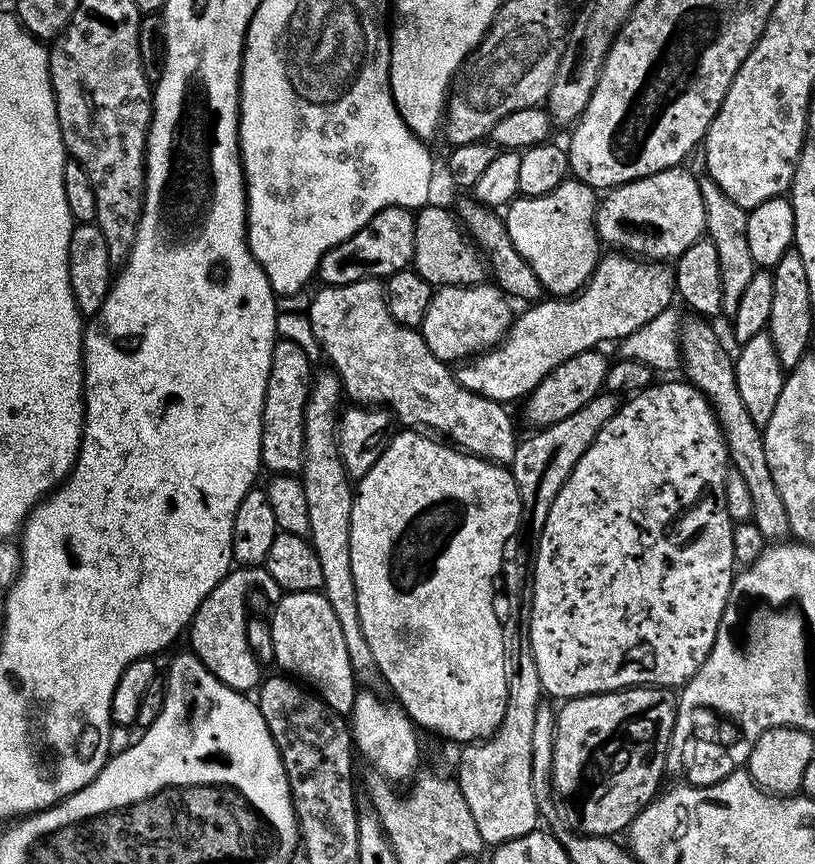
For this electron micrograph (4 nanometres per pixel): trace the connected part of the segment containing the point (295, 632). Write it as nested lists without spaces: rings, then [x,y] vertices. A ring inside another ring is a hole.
[[[321,591],[287,592],[281,597],[275,601],[268,620],[275,665],[279,665],[283,673],[295,676],[304,683],[332,710],[343,716],[349,715],[358,683],[334,608]]]

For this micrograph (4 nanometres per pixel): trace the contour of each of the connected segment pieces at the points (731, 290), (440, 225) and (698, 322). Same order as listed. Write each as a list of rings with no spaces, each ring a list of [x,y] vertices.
[[[704,178],[700,180],[702,202],[706,206],[707,239],[714,242],[718,250],[718,266],[722,269],[722,306],[723,315],[731,318],[738,310],[738,301],[742,299],[742,290],[750,283],[750,278],[758,271],[754,258],[750,258],[750,246],[746,239],[746,222],[749,209],[738,206],[734,198],[726,198],[726,194],[718,186],[718,182]]]
[[[432,202],[415,213],[411,267],[433,286],[458,287],[485,283],[490,276],[487,259],[481,255],[476,245],[470,242],[459,219],[449,209],[448,212]]]
[[[704,318],[685,319],[680,330],[680,359],[687,383],[693,384],[705,396],[716,413],[716,420],[724,431],[724,441],[728,447],[731,467],[742,474],[746,486],[754,501],[754,514],[751,522],[762,530],[762,538],[766,542],[784,542],[792,536],[790,517],[786,515],[786,506],[778,494],[778,486],[774,486],[774,477],[770,475],[770,466],[766,463],[766,446],[761,425],[750,418],[746,406],[742,406],[742,398],[738,395],[736,381],[736,365],[733,357],[728,356],[726,349],[720,345],[716,332],[709,321]]]

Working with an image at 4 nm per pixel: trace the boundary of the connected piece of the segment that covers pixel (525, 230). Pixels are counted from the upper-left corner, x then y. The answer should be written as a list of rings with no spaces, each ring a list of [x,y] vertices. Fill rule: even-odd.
[[[563,180],[545,196],[520,196],[503,213],[510,242],[520,257],[538,274],[545,293],[567,298],[580,291],[602,255],[602,241],[596,234],[597,189],[582,181]]]

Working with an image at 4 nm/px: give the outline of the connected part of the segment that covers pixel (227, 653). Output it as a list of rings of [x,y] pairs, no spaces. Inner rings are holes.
[[[236,566],[206,594],[206,598],[198,606],[192,623],[186,632],[186,640],[190,643],[190,650],[226,686],[230,686],[236,692],[251,693],[261,683],[262,665],[254,658],[250,650],[250,642],[246,642],[246,622],[250,618],[247,608],[246,596],[251,588],[273,587],[270,574],[262,566]]]

